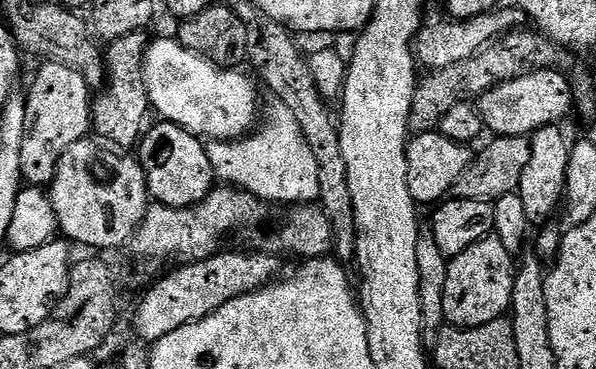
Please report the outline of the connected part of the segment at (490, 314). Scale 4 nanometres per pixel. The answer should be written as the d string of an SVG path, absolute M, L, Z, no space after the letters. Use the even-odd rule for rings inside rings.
M496 235L483 238L449 261L445 294L439 299L450 326L458 329L483 327L483 323L500 321L510 312L519 265L515 256Z

